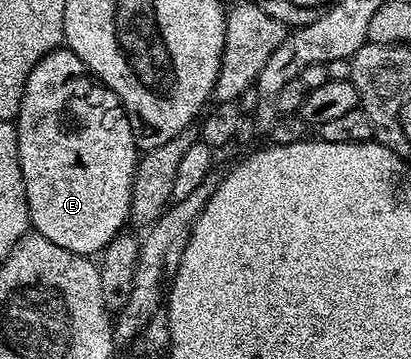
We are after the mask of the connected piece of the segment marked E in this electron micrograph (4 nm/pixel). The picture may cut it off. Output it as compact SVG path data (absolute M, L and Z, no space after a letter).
M68 49L50 51L34 66L32 73L28 73L16 126L20 173L24 177L31 228L60 245L60 249L87 257L97 256L127 226L134 168L140 158L134 130L116 93L94 78L76 53Z

